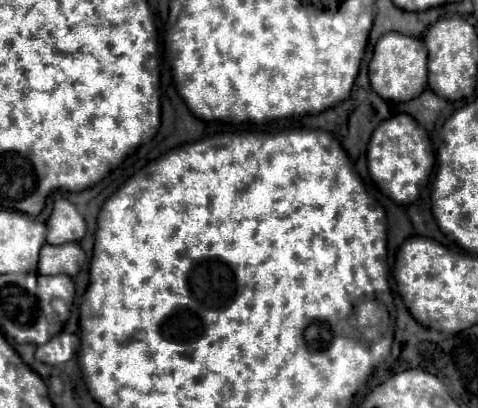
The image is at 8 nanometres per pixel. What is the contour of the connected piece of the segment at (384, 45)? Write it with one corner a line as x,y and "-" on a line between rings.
399,32
383,34
373,50
369,62
369,80
371,88
383,98
393,102
407,102
417,98
427,86
427,52
419,38
405,36

